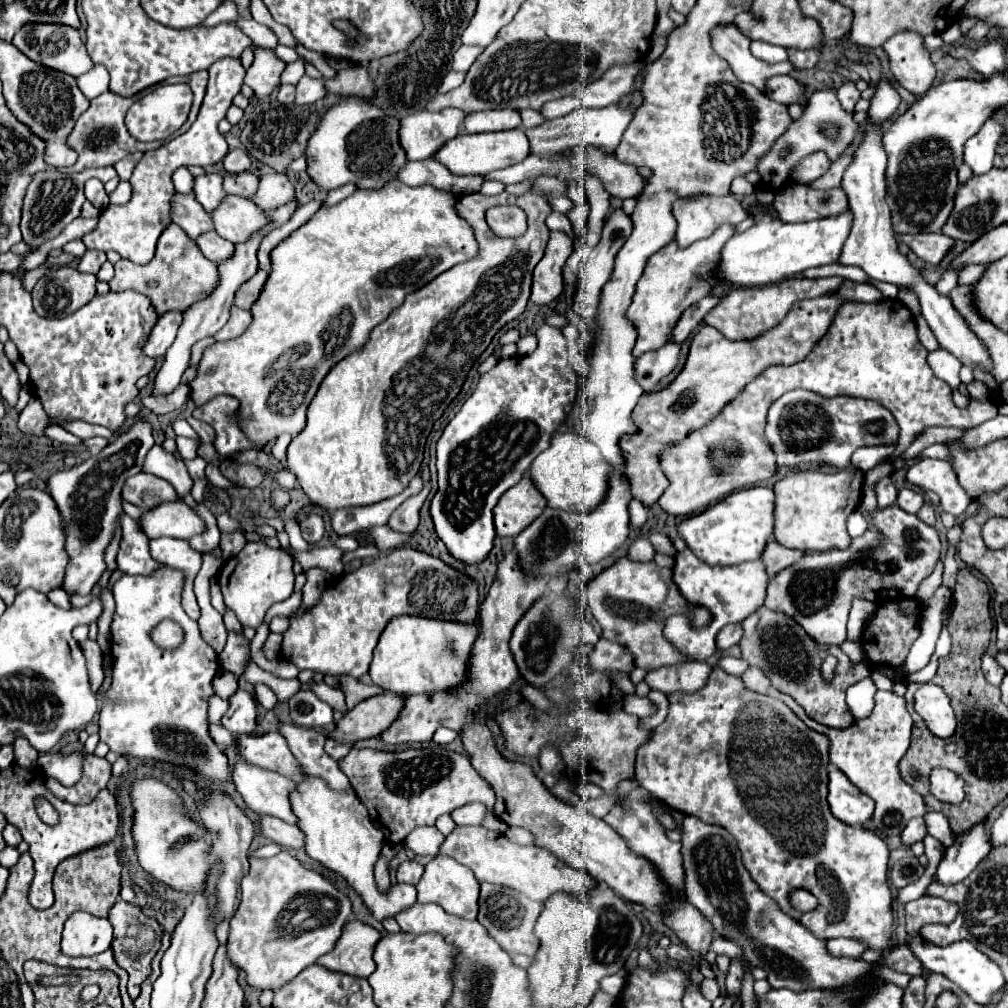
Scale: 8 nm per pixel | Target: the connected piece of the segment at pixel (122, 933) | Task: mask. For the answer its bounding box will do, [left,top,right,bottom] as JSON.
[108,900,162,1000]

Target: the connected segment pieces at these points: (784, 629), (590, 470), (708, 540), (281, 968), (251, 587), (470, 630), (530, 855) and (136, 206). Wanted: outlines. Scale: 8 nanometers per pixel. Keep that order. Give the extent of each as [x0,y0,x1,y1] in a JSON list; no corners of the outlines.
[[740,606,870,728],[528,432,610,510],[678,486,774,566],[228,852,352,988],[216,541,294,628],[370,616,476,694],[440,826,596,902],[82,58,246,264]]

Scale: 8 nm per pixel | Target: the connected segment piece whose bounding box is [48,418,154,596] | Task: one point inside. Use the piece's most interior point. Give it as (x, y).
(89, 496)

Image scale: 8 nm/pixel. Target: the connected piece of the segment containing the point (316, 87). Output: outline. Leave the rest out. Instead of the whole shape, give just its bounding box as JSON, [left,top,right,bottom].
[296,76,328,104]

